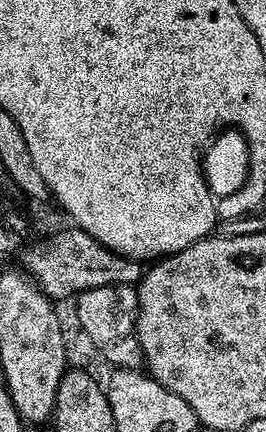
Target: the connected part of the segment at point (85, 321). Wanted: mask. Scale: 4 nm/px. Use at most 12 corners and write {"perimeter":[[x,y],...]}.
{"perimeter":[[136,287],[77,294],[80,327],[113,368],[139,370]]}

